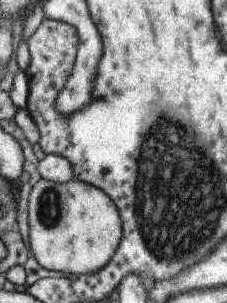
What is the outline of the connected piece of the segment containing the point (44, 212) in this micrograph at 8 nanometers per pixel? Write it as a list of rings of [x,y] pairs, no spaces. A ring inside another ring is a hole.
[[[40,179],[27,200],[29,234],[26,240],[33,260],[49,271],[81,276],[99,272],[121,240],[121,220],[115,202],[103,190],[73,179],[55,183]]]

